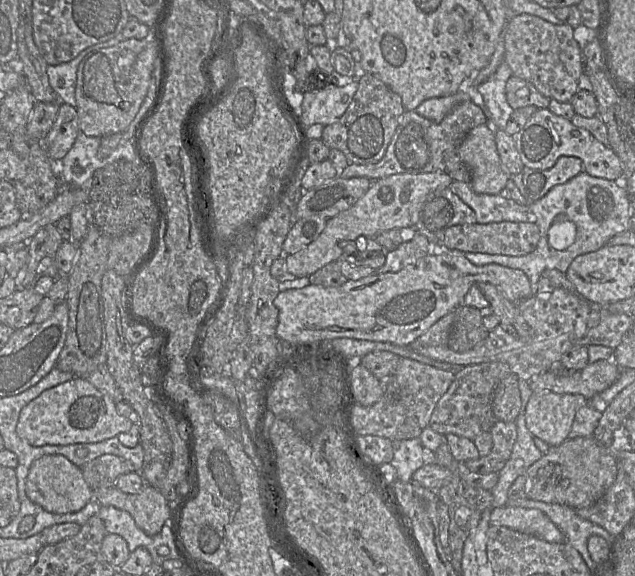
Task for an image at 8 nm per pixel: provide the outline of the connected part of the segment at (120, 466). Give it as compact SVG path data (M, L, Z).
M111 454L102 455L79 468L92 490L114 487L118 477L135 471L129 460Z

